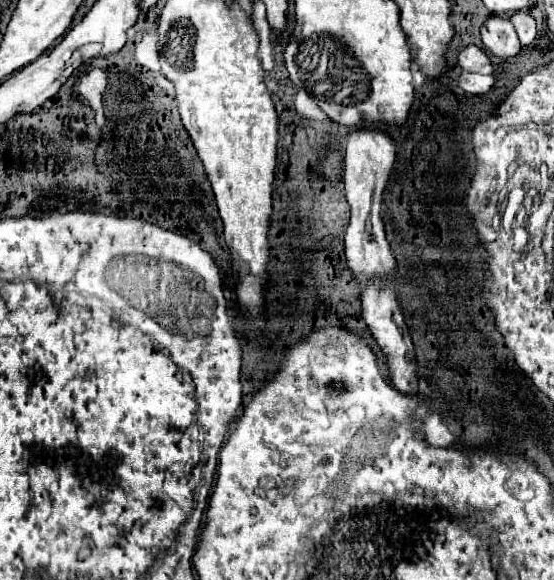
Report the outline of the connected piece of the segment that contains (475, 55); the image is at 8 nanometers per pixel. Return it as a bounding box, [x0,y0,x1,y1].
[458,45,492,75]

